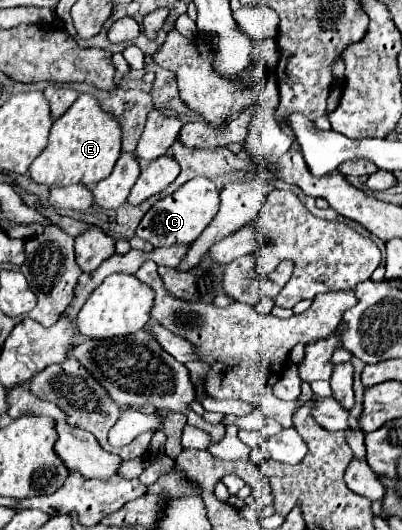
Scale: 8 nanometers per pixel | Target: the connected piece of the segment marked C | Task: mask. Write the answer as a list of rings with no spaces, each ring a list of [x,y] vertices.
[[[204,177],[190,179],[172,195],[160,199],[140,221],[136,227],[136,235],[140,239],[150,241],[154,247],[170,247],[174,243],[192,243],[214,219],[220,203],[218,187]]]

